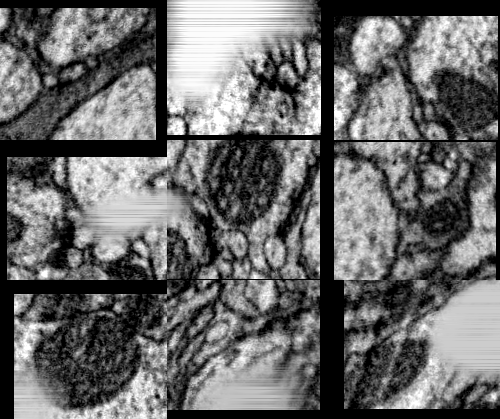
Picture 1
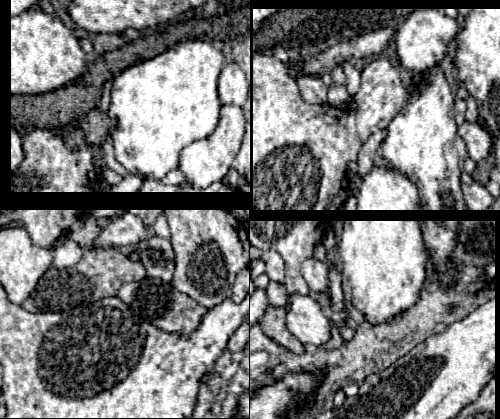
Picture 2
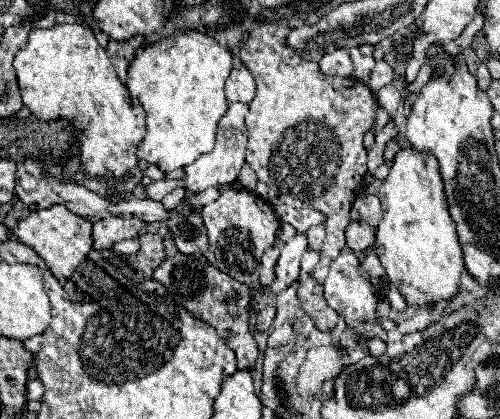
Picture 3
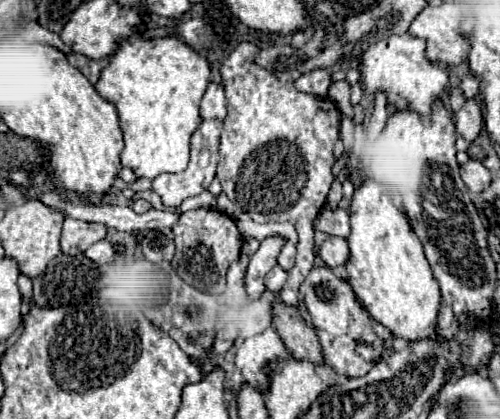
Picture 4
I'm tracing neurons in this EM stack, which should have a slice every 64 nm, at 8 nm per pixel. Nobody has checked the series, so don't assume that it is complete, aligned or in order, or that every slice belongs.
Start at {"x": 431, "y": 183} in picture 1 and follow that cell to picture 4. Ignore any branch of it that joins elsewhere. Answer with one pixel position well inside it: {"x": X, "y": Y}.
{"x": 477, "y": 178}

